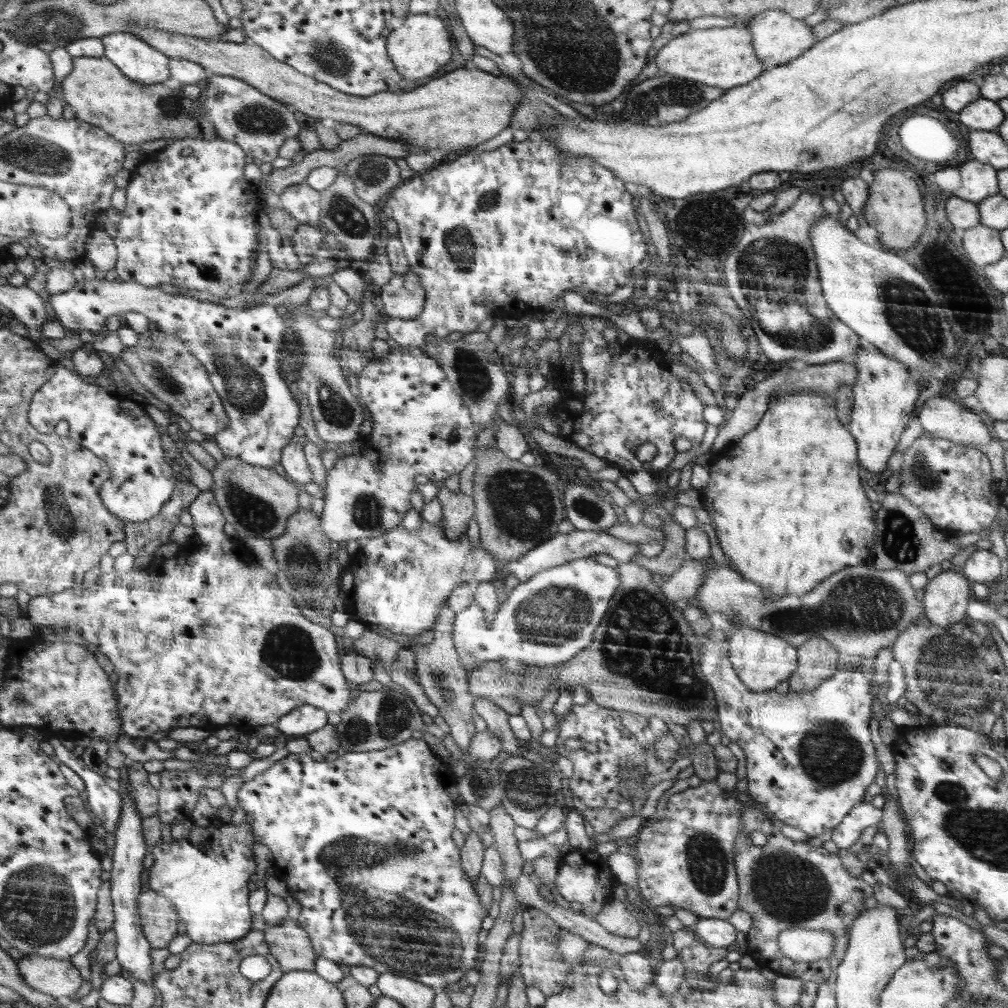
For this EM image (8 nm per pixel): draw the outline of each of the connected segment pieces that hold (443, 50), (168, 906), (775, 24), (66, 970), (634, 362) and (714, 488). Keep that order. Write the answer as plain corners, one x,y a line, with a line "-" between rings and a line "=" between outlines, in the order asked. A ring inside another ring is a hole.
418,14
407,16
400,28
394,30
388,39
388,53
390,60
403,76
404,80
417,81
434,74
440,66
448,64
452,56
450,36
444,28
444,22
435,14
=
152,890
143,892
140,897
142,925
146,937
154,948
167,948
172,944
178,932
180,912
173,900
164,893
=
782,10
762,12
744,25
753,34
753,50
763,62
765,70
789,63
810,51
817,44
814,40
813,28
806,24
805,20
792,17
=
25,956
19,962
22,975
32,988
56,998
72,997
84,984
82,972
70,959
=
588,327
579,342
579,362
585,376
584,394
577,396
571,386
571,394
550,403
551,406
545,414
558,427
557,436
560,438
600,459
608,459
612,470
620,469
622,475
640,471
653,475
658,474
658,470
668,469
678,454
674,448
674,442
678,438
688,438
696,445
702,443
702,436
706,432
706,422
702,418
704,404
694,394
686,379
676,378
676,375
664,368
664,364
660,376
660,350
656,342
647,339
645,342
632,340
622,346
620,353
610,356
602,333
-
644,443
652,443
658,449
658,453
650,462
640,462
636,456
638,447
=
797,390
785,395
776,395
769,400
766,412
760,424
739,438
734,450
727,455
718,455
710,466
710,481
706,489
699,490
698,495
704,510
712,519
712,527
716,531
724,554
732,562
732,568
741,573
746,580
756,582
768,600
782,600
782,596
806,596
818,584
823,583
843,568
871,563
874,554
874,510
870,500
866,498
860,478
858,478
858,462
856,462
856,442
852,434
838,422
834,408
834,396
811,390

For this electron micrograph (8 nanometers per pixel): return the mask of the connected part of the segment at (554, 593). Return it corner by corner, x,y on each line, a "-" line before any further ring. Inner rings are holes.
590,556
578,560
572,559
566,564
540,571
526,583
521,582
502,603
495,619
486,622
485,611
473,602
468,608
455,616
453,622
453,641
463,667
470,672
490,661
507,658
519,660
523,664
558,665
584,651
593,642
593,635
601,620
608,612
609,604
621,585
621,575
617,569
598,563

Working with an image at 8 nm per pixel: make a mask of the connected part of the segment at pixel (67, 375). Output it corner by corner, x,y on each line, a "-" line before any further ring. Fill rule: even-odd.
60,364
57,374
34,397
29,419
40,432
46,434
54,433
54,427
58,426
58,422
66,419
71,425
70,437
90,449
96,456
106,460
112,474
110,480
102,487
101,496
109,510
120,520
126,520
129,524
157,519
166,504
174,498
180,484
179,474
174,470
170,460
166,459
166,448
162,446
162,432
158,430
158,424
140,403
118,400
98,383
90,384
81,373
77,374

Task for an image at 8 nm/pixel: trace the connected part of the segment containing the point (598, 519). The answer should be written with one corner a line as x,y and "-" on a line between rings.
574,483
564,492
565,519
577,530
610,531
618,523
611,505
586,484

